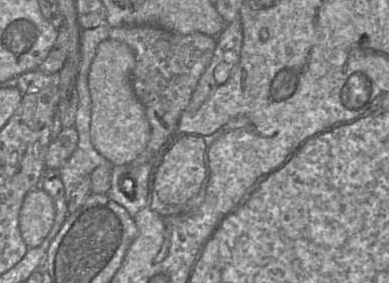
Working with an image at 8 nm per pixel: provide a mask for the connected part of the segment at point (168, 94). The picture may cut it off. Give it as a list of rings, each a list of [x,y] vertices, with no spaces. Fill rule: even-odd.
[[[150,24],[113,27],[109,37],[125,43],[134,53],[136,63],[131,73],[132,87],[144,106],[151,128],[145,150],[128,164],[137,167],[152,161],[176,130],[202,73],[211,61],[217,38],[202,33],[181,35]]]

